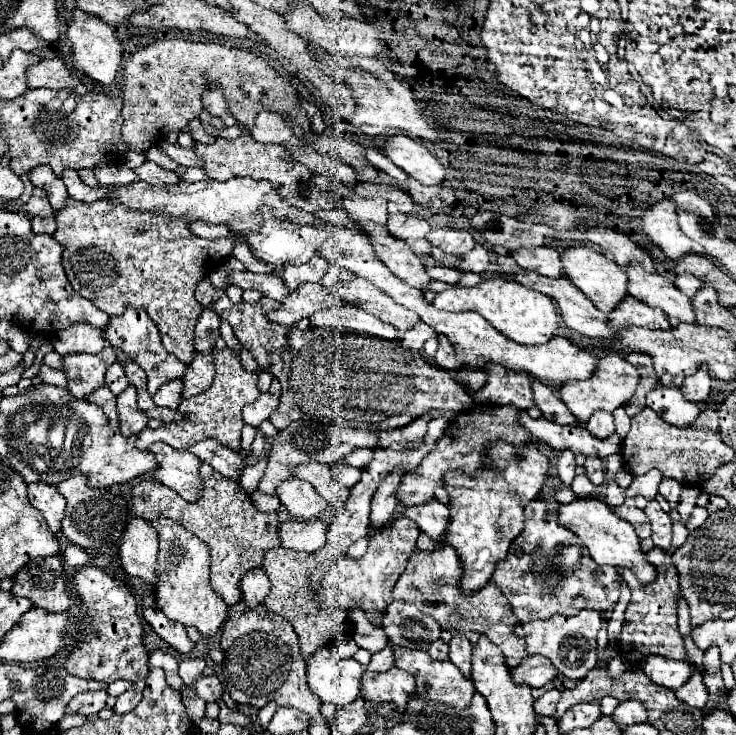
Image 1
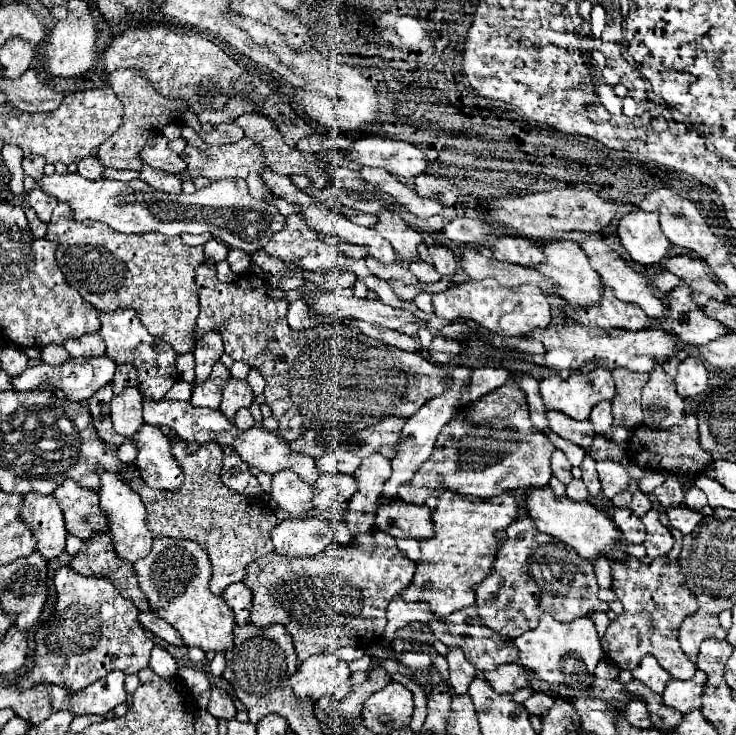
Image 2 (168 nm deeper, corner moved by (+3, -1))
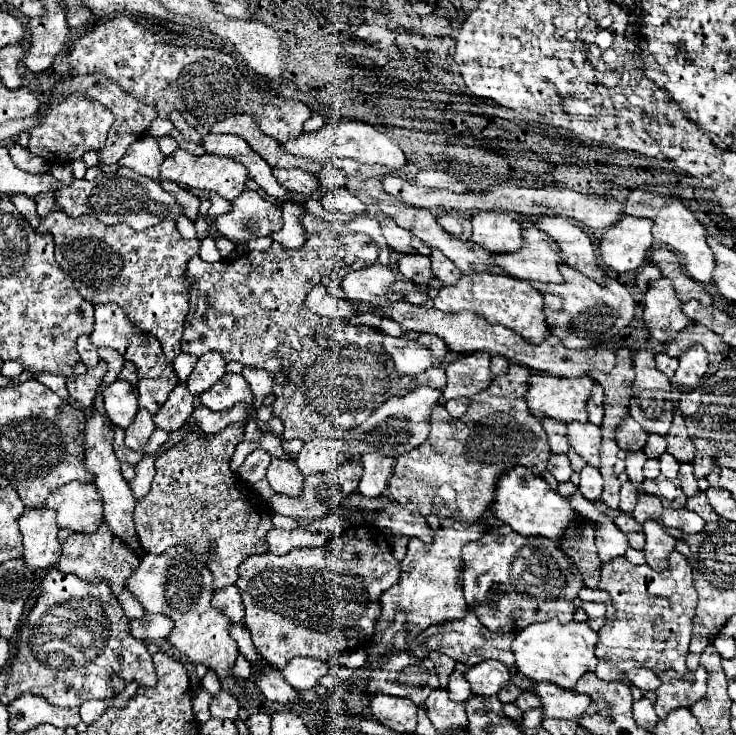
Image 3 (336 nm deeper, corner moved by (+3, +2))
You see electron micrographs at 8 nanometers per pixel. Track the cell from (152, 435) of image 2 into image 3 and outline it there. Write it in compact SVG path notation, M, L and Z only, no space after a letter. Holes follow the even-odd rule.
M139 410L135 420L131 422L131 426L125 428L125 446L131 450L143 450L143 446L147 444L149 436L153 434L155 424L153 424L153 416L147 410Z

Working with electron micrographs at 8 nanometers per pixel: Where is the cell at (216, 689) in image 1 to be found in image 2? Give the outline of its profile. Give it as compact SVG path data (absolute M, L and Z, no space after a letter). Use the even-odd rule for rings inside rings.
M213 687L211 689L207 711L217 719L219 717L225 717L225 719L233 719L235 717L235 705L233 705L231 697L221 687Z

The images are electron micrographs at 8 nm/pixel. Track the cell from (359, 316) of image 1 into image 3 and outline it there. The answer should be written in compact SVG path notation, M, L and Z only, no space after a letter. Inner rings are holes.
M385 336L383 350L391 356L395 370L405 376L417 376L425 372L429 366L433 366L431 352L415 340Z

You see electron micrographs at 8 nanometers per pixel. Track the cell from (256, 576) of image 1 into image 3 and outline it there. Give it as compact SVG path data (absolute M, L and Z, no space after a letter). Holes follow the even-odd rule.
M227 586L223 590L217 590L213 594L211 604L217 610L221 610L231 622L241 622L243 620L243 602L241 602L237 586Z

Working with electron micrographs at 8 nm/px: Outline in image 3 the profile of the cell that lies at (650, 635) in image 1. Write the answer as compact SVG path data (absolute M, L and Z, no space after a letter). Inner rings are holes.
M673 552L671 556L671 566L665 572L651 570L647 564L635 566L627 558L615 558L601 568L601 582L599 590L607 590L613 608L615 608L615 620L605 622L605 626L599 630L599 646L597 646L597 658L613 662L621 672L629 672L631 668L651 668L657 672L663 670L677 670L679 674L687 672L685 658L689 652L689 642L691 642L691 620L695 616L695 606L697 606L697 590L693 584L693 574L691 566L683 558L683 554Z

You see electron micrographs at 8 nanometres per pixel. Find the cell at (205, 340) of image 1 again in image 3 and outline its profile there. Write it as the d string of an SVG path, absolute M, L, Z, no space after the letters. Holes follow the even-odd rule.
M207 352L205 356L201 356L197 360L185 386L193 396L199 396L199 394L207 392L223 374L225 374L225 362L223 362L221 354L219 352Z

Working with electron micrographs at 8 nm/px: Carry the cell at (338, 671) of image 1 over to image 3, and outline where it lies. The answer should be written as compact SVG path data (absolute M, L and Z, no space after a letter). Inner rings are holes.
M293 658L283 670L283 678L297 690L309 690L319 684L319 678L329 672L329 664L317 658Z

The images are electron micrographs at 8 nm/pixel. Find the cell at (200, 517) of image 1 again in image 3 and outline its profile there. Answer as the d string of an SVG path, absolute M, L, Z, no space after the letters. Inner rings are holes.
M239 422L205 438L187 434L155 458L157 472L151 490L137 502L133 514L139 542L147 554L163 554L179 544L189 546L213 574L215 590L237 582L237 568L247 556L269 550L265 534L273 528L269 504L255 494L251 484L229 472L231 456L241 440L243 424Z

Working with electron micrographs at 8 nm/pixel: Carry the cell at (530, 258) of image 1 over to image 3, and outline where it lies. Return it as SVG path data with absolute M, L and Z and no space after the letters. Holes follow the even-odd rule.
M475 212L471 216L473 234L469 242L489 252L513 252L523 244L521 224L505 212Z

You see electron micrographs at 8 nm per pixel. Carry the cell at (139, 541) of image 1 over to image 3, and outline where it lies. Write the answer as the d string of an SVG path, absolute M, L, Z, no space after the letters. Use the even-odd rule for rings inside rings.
M95 410L87 416L85 422L85 470L91 472L95 476L95 486L101 494L103 506L105 506L105 522L109 526L109 530L121 538L129 548L139 550L139 540L137 540L137 532L133 526L133 510L135 510L135 500L131 494L129 484L123 480L121 476L121 462L117 460L115 452L113 452L113 434L111 434L111 422L109 418Z

